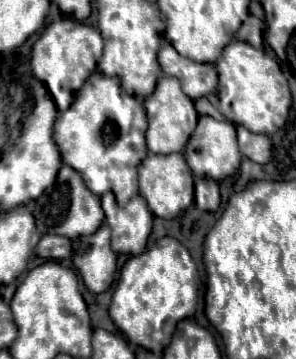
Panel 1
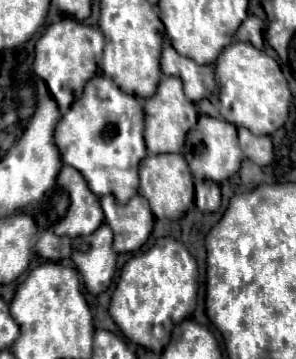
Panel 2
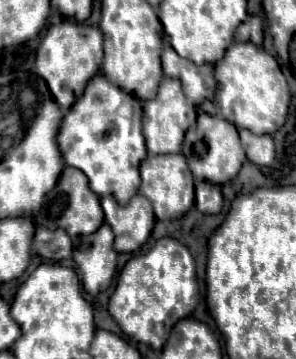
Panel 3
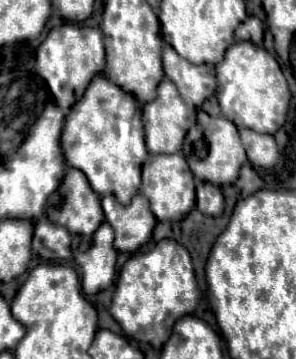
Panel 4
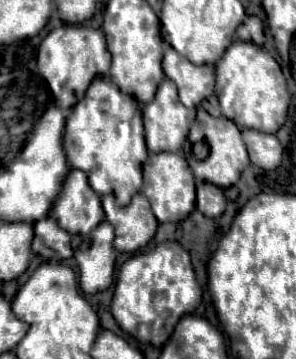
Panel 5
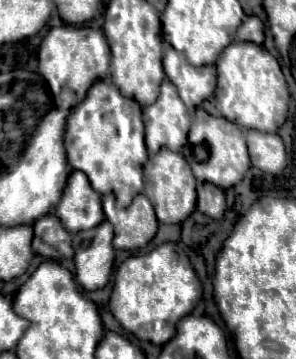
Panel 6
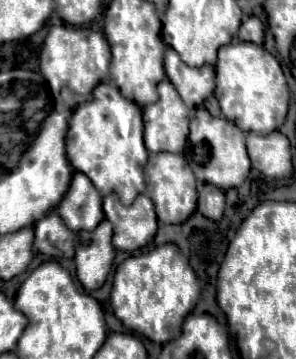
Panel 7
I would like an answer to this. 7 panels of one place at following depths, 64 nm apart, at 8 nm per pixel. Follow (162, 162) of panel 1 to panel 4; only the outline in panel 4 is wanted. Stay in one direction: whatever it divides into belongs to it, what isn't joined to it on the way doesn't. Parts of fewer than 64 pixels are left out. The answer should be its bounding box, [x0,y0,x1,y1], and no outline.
[140,154,196,220]

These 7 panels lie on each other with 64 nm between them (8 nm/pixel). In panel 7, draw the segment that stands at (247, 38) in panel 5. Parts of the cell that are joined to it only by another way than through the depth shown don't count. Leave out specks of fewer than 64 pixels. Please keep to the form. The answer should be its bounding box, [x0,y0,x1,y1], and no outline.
[238,16,264,44]

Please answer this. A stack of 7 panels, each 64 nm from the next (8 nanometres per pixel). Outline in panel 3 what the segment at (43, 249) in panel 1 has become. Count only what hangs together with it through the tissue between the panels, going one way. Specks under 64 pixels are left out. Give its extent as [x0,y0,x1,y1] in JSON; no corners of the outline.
[32,228,72,260]

